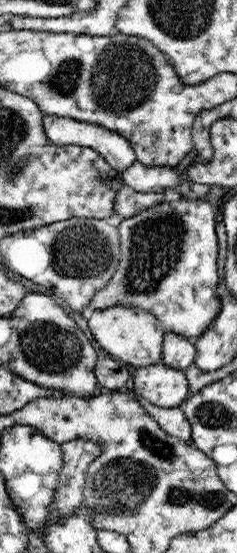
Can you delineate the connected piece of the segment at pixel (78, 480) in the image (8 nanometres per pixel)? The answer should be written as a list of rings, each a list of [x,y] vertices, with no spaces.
[[[72,440],[62,444],[61,450],[64,467],[60,474],[60,487],[50,504],[48,524],[73,515],[78,507],[82,507],[85,477],[94,458],[100,456],[101,445],[88,440]]]

